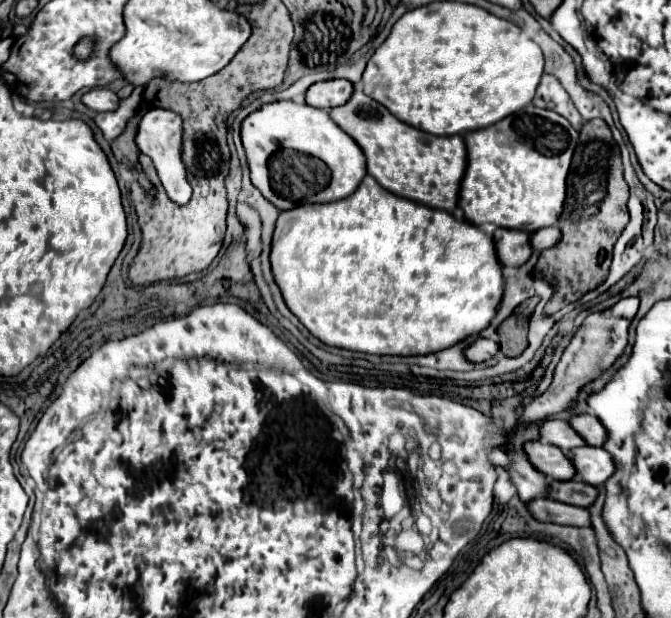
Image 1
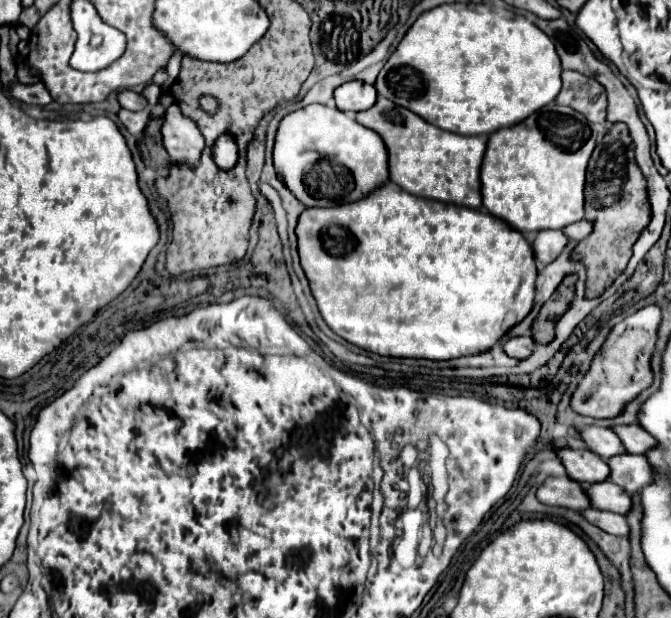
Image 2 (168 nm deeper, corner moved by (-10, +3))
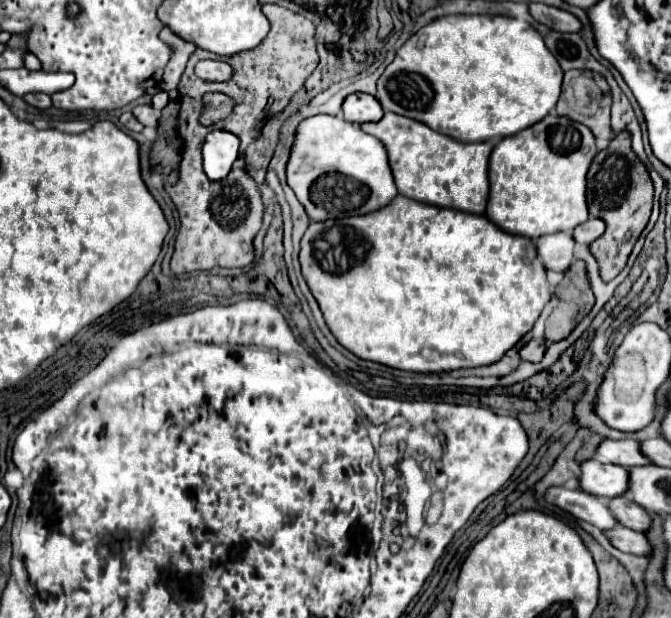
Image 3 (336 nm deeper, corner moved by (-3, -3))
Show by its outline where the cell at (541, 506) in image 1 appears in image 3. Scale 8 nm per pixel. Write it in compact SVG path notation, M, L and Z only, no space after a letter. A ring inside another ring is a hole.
M617 524L613 530L605 530L603 534L621 552L631 552L631 554L637 554L637 556L647 556L649 554L649 542L647 542L643 532L627 530L627 528Z

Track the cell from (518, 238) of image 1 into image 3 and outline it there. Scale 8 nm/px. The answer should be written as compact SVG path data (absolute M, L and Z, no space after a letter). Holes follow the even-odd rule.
M551 234L537 240L537 254L547 270L565 272L573 260L573 238L571 234Z

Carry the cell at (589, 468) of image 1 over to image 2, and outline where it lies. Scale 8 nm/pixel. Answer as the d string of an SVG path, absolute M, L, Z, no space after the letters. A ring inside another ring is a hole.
M636 454L614 456L612 460L608 460L608 464L612 468L610 480L620 484L628 494L636 494L644 486L654 482L654 468L646 456Z

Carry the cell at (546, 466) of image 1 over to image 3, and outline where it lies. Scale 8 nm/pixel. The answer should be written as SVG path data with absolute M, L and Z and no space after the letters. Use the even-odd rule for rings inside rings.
M593 458L585 460L581 462L579 486L593 496L615 498L627 492L627 468L615 464L601 464Z

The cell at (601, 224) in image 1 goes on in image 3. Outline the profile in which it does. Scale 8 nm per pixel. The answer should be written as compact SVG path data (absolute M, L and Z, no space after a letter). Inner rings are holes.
M619 132L613 142L593 158L587 178L587 202L589 216L601 218L607 224L605 234L589 246L589 252L599 262L601 280L609 282L625 268L637 238L649 222L653 206L653 184L645 166L631 150L629 132Z

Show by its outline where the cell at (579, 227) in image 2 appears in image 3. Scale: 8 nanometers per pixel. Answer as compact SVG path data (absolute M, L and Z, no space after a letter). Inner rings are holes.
M589 218L587 222L583 222L581 226L577 226L573 230L573 240L579 242L579 244L591 244L603 232L605 232L605 222L599 220L599 218Z

